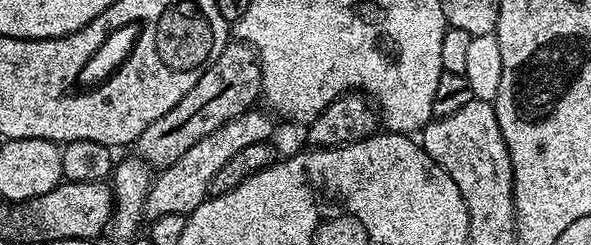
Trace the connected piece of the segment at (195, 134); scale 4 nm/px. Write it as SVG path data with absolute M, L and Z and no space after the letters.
M230 42L214 58L210 70L190 86L190 90L158 122L150 122L146 130L134 141L135 155L152 165L153 169L159 170L166 166L174 166L194 142L206 138L213 130L218 130L230 118L238 118L238 114L249 111L255 100L261 99L260 94L260 61L256 58L256 51L248 44Z

